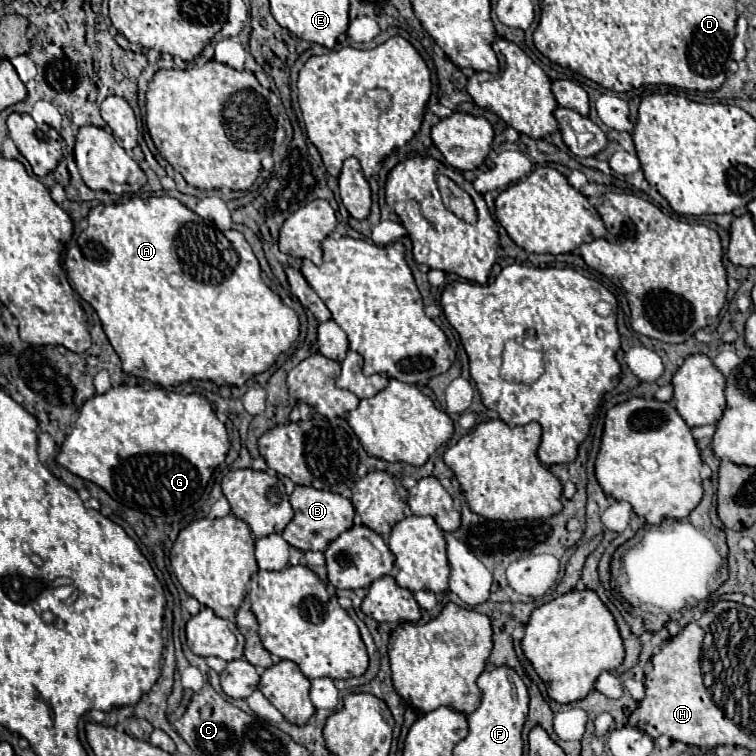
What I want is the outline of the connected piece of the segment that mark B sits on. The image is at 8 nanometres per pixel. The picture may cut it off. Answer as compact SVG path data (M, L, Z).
M296 485L290 495L290 505L294 509L294 519L282 531L282 537L300 551L326 551L326 547L346 529L352 527L354 505L342 495L320 491L314 487Z

